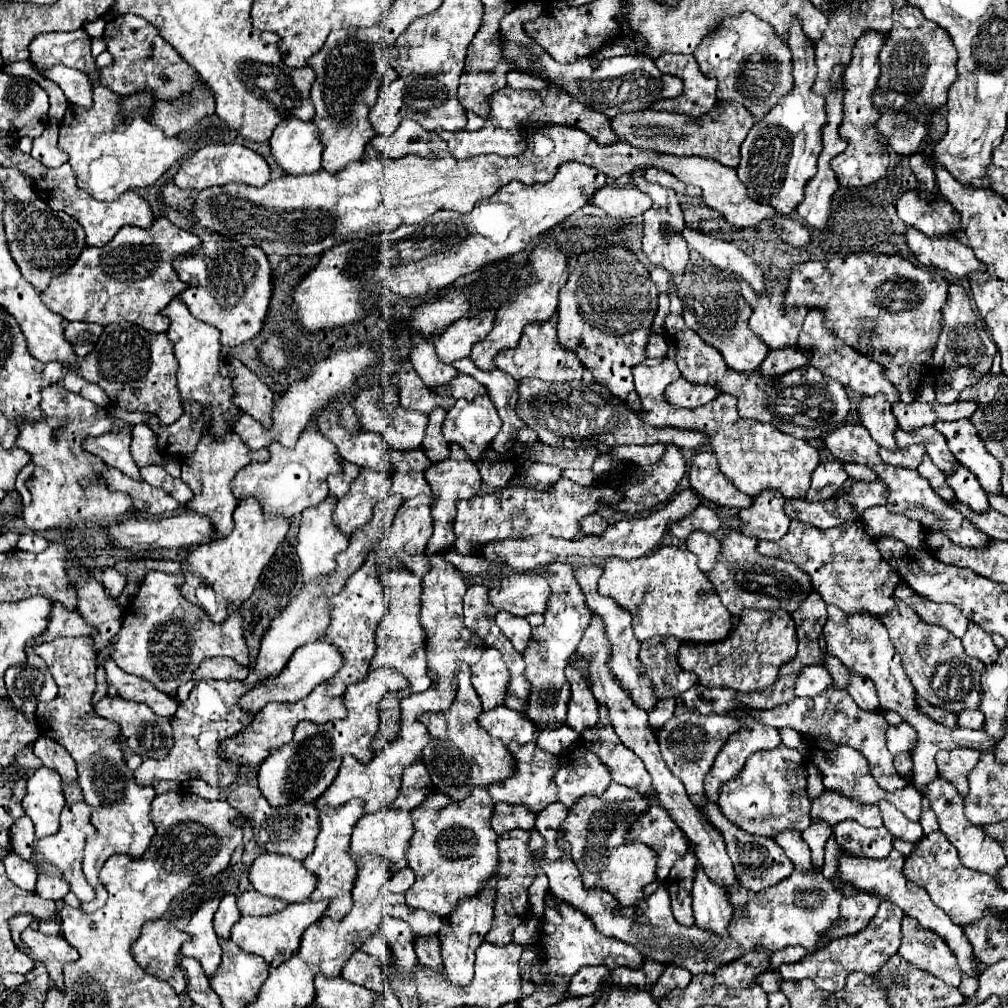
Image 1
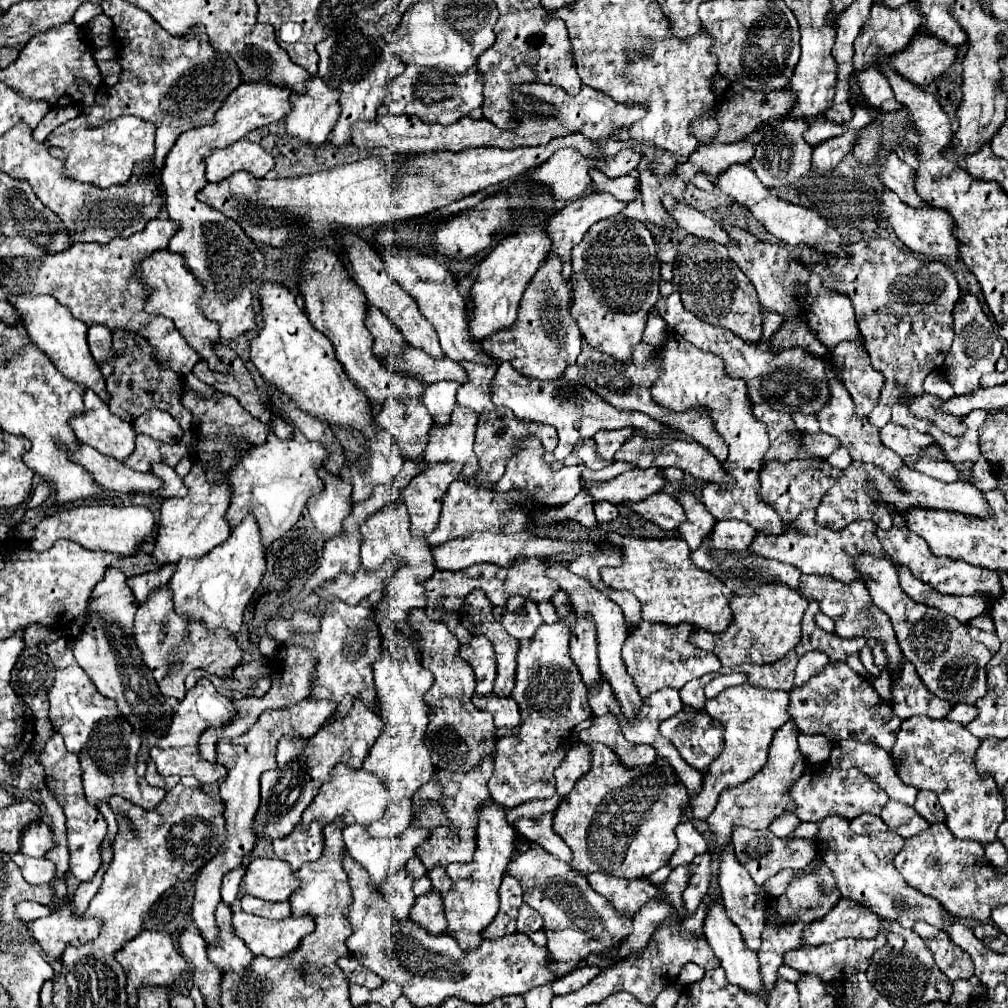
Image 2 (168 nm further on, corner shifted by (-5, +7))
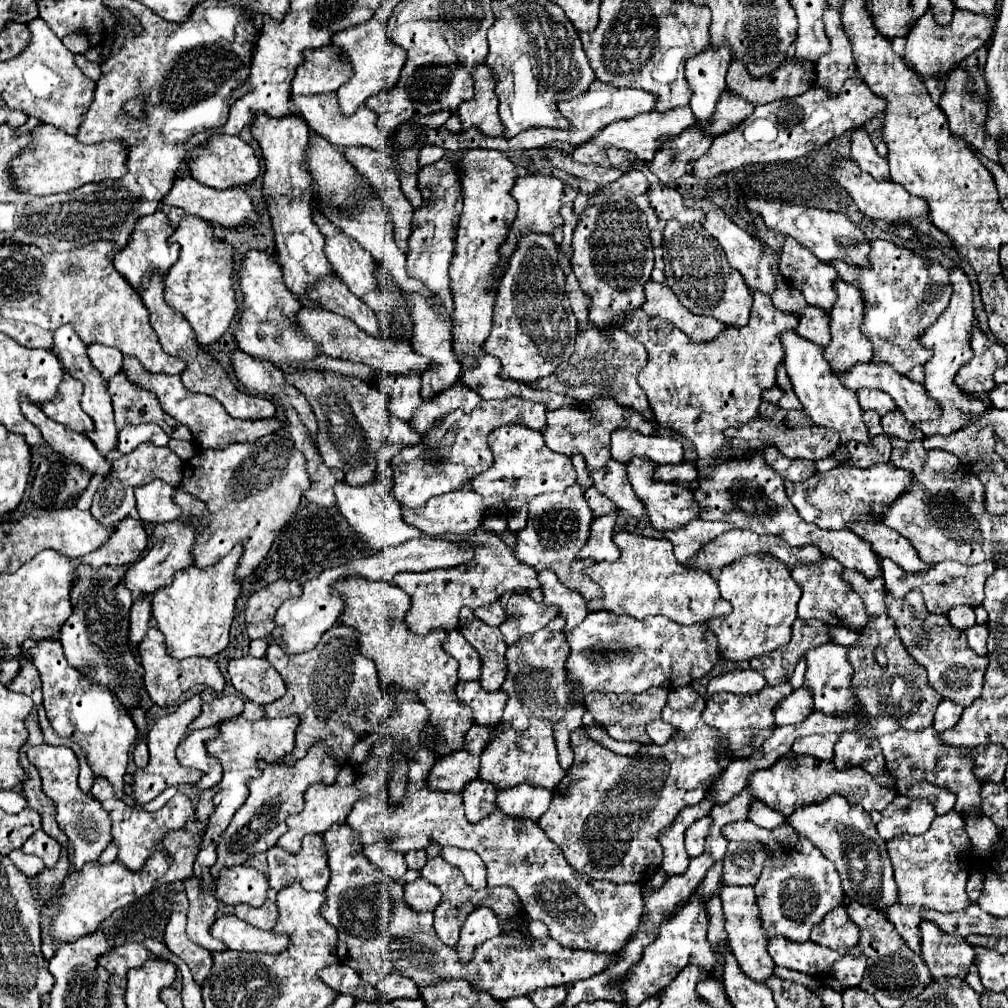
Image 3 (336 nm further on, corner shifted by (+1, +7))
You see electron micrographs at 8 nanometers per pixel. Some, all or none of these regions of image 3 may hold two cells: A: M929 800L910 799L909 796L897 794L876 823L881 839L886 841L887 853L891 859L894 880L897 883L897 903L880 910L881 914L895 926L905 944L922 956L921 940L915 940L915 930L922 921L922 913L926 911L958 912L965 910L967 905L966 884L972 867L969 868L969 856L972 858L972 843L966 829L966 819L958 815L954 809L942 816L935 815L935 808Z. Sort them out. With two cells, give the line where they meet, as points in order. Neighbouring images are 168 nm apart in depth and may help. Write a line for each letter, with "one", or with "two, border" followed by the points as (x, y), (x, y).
A: two, border (935, 815), (930, 826), (923, 833), (895, 835), (885, 840)

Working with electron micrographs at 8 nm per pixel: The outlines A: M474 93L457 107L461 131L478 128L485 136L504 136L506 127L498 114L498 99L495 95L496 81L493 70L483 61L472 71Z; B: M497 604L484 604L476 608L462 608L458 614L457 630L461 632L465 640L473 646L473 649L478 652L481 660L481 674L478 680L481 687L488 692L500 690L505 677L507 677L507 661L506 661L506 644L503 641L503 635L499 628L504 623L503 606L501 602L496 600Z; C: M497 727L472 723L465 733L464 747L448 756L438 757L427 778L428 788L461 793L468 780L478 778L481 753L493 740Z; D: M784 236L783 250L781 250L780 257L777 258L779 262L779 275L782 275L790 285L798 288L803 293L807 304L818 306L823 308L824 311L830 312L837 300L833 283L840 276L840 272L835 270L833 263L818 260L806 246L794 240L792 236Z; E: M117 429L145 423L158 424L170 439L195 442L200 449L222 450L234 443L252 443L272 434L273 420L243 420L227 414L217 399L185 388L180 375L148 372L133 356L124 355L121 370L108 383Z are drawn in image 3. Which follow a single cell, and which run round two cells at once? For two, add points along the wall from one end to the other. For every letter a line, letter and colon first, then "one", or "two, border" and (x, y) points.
A: one
B: two, border (473, 610), (472, 612), (479, 619), (494, 627)
C: one
D: one
E: two, border (120, 372), (137, 387), (148, 390), (156, 398), (164, 411), (190, 431), (194, 441)

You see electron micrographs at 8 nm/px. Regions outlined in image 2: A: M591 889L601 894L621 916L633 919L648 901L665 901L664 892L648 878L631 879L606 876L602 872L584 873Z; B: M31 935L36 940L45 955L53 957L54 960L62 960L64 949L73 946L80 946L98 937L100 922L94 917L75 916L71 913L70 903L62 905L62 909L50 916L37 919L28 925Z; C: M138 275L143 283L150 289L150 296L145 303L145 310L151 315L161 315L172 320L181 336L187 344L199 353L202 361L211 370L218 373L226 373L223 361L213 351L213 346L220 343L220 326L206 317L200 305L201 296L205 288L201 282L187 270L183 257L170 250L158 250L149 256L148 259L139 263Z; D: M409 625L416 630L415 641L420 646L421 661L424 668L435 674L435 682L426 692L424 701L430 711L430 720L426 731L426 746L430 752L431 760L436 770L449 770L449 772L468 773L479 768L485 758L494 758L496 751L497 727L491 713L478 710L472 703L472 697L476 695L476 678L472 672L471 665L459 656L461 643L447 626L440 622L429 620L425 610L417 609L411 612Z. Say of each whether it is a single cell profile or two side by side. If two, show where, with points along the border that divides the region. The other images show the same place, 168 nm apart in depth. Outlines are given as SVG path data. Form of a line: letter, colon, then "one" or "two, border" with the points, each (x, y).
A: one
B: one
C: one
D: one

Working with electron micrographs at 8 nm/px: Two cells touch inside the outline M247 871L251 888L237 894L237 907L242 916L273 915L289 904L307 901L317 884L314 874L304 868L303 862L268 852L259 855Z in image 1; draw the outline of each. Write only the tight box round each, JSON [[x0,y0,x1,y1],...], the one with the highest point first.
[[247,852,317,904],[237,888,289,916]]

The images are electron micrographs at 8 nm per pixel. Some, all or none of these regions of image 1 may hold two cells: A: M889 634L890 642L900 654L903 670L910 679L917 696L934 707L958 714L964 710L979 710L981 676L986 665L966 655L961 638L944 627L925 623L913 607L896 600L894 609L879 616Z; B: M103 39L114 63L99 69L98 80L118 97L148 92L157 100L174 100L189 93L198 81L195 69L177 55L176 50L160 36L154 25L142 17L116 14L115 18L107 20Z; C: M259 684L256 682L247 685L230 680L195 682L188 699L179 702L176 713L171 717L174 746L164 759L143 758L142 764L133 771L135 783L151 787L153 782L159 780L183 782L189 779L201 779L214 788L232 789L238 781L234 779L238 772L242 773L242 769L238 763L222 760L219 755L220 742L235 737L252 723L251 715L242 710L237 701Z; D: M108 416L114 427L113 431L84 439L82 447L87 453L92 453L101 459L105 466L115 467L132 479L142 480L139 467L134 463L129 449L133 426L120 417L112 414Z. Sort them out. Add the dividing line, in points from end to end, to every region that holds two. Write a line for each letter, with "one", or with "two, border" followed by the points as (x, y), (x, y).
A: one
B: one
C: one
D: one

